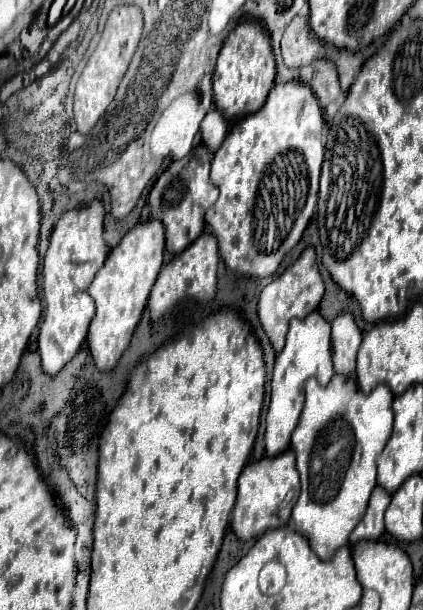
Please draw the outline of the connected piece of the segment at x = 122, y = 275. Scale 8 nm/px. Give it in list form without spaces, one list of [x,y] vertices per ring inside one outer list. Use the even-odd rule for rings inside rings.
[[[146,220],[134,226],[120,244],[110,252],[104,266],[98,270],[90,296],[96,302],[96,316],[88,330],[88,350],[98,370],[114,370],[120,356],[130,344],[130,338],[142,318],[150,290],[164,262],[164,226],[158,220]]]

